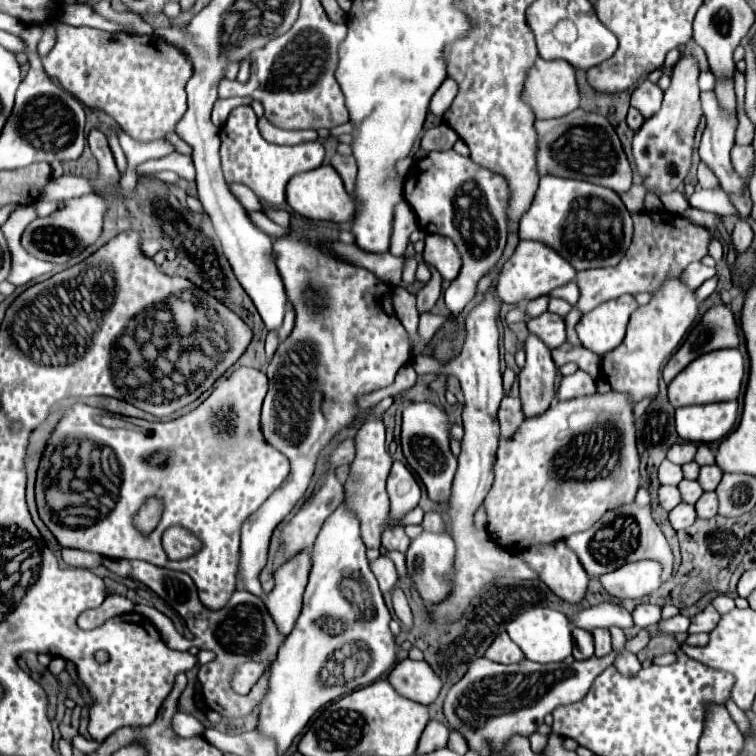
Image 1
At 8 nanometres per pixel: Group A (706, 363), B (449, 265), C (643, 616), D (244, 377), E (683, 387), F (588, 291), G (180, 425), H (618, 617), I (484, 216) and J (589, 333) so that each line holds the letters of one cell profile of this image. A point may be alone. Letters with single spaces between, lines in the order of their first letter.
A E
B
C
D G
F
H
I
J

